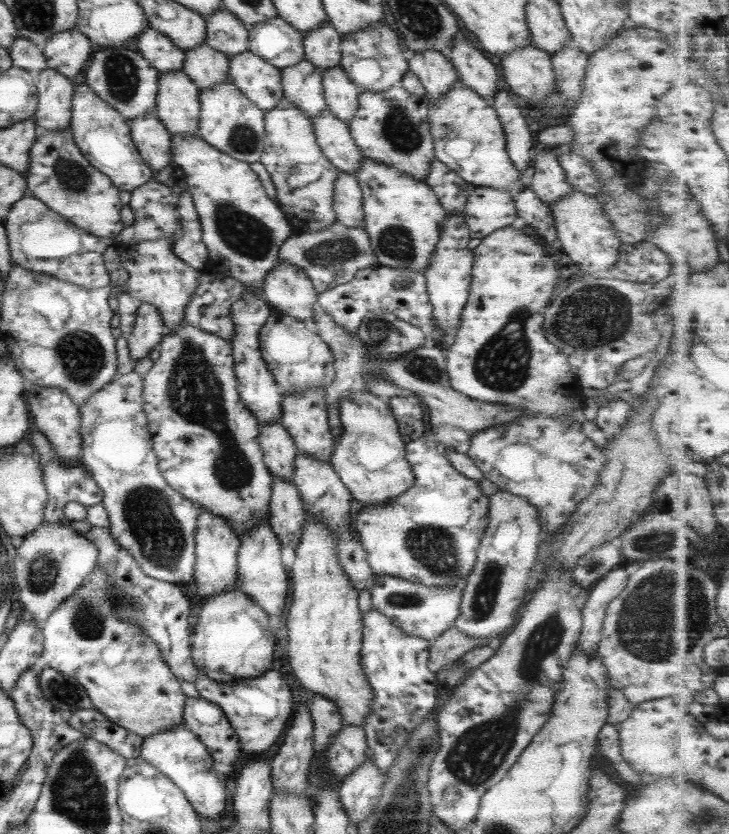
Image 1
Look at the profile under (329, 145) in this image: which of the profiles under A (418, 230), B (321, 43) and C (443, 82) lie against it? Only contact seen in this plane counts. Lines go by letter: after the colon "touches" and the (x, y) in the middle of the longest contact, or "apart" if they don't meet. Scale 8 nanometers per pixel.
A: touches (359, 164)
B: apart
C: apart

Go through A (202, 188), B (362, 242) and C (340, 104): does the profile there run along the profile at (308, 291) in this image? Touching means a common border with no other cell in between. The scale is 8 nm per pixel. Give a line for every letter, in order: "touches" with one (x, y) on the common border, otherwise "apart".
A: touches (264, 276)
B: touches (302, 272)
C: apart

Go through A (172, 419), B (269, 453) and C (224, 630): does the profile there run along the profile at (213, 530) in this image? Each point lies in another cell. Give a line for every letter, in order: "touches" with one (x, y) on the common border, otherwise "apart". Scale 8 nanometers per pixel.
A: touches (219, 516)
B: apart
C: touches (219, 591)

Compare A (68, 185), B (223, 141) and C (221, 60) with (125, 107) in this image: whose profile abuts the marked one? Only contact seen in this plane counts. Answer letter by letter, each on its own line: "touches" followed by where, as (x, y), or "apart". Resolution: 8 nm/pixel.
A: apart
B: apart
C: apart

